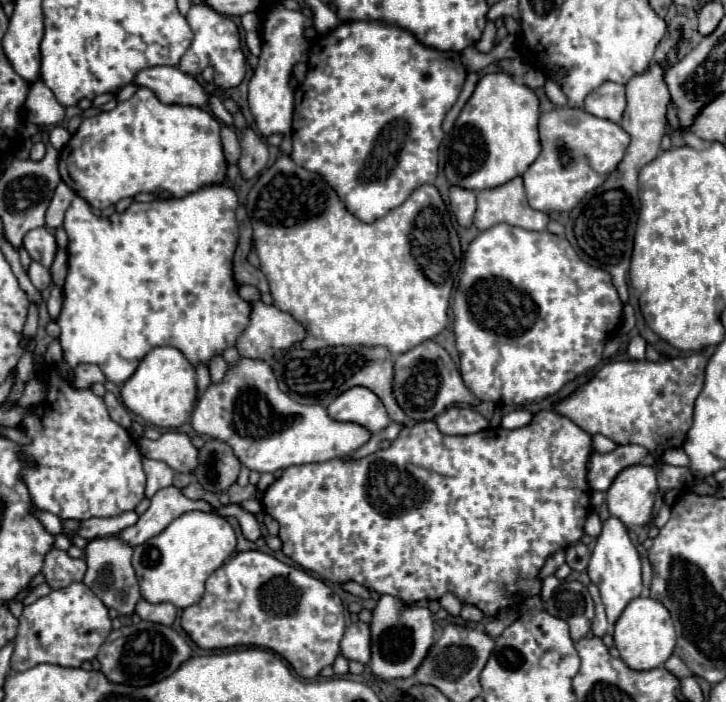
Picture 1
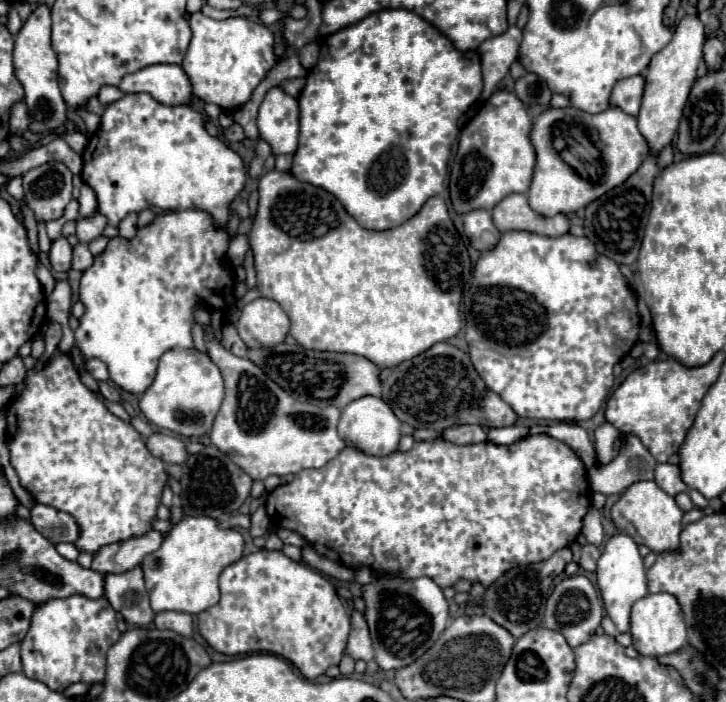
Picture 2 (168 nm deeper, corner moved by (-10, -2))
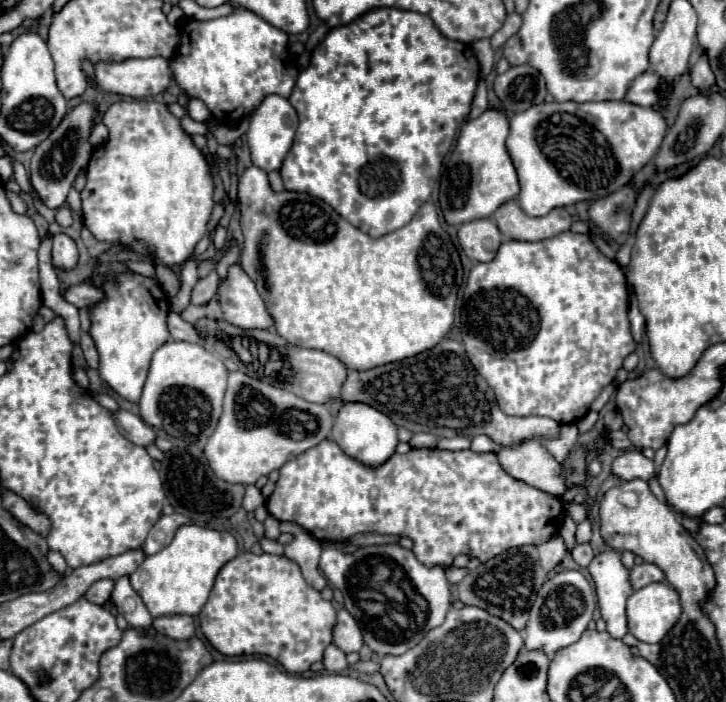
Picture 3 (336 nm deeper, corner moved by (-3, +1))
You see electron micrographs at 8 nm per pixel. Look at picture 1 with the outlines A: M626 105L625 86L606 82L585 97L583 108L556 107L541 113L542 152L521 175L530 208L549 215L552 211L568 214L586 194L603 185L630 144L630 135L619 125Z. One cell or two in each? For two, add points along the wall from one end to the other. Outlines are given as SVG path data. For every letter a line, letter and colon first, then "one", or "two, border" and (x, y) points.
A: two, border (582, 109), (600, 118), (618, 124)

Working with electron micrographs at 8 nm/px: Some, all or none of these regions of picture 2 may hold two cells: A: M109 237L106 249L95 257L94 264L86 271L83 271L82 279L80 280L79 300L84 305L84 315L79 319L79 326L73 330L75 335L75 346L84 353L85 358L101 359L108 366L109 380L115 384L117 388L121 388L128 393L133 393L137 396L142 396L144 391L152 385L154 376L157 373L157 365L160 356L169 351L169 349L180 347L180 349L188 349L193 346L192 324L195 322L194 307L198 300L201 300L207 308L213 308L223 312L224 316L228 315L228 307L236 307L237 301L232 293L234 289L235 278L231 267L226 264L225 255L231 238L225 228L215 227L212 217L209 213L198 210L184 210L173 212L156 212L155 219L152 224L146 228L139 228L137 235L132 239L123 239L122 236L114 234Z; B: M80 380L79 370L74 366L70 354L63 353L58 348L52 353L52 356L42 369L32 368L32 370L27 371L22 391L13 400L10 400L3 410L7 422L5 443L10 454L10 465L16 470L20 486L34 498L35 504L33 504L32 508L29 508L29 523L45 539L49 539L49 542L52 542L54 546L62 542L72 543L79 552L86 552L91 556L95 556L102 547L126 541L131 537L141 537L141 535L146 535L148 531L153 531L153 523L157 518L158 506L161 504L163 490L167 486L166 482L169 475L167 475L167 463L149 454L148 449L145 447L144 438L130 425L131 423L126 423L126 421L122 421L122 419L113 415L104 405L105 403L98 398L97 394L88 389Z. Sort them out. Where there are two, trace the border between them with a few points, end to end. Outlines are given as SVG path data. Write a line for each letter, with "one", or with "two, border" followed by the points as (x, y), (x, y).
A: one
B: two, border (35, 503), (54, 506), (67, 512), (75, 520), (79, 534), (72, 543)

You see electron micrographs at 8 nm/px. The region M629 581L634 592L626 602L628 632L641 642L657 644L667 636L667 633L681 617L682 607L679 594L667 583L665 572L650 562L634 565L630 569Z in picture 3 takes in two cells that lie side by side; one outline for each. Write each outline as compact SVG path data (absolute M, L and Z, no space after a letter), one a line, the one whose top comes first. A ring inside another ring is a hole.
M643 562L643 564L634 565L630 569L629 581L634 590L639 590L651 583L666 582L666 577L665 572L657 565Z
M666 582L651 583L644 588L634 590L626 602L626 620L628 632L637 640L647 644L661 642L671 631L682 614L680 597L677 591Z

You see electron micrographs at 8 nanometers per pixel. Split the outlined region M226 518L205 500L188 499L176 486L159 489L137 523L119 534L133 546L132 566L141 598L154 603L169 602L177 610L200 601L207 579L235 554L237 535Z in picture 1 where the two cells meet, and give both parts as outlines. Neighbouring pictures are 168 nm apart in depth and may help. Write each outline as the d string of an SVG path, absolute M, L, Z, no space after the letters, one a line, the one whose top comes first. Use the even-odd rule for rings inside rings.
M176 486L159 489L151 497L148 510L139 515L137 523L122 530L119 536L133 547L142 545L150 537L155 537L163 529L166 529L174 519L193 510L215 513L213 505L205 500L193 501L190 498L188 499Z
M186 512L155 537L133 547L132 566L141 598L154 603L169 602L177 610L200 601L207 579L235 554L237 535L226 518L217 512Z

